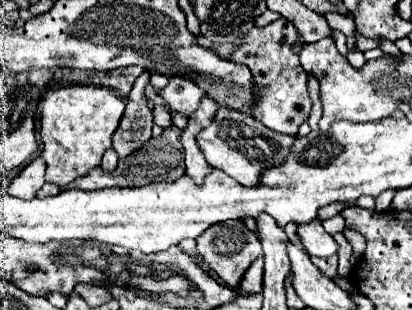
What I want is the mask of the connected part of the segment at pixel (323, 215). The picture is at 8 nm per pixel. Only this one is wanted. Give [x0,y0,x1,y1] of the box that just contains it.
[317,200,356,222]

